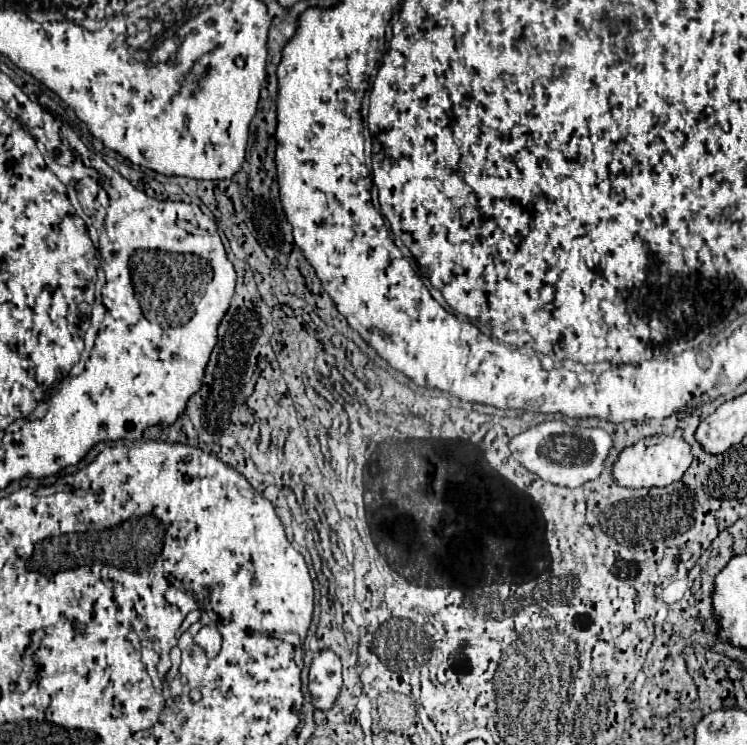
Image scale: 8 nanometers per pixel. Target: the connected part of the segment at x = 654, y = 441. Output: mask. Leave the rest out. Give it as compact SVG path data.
M665 434L649 436L649 438L643 438L629 448L625 448L619 454L619 460L615 462L615 468L613 468L613 476L615 476L617 484L621 484L625 488L669 486L669 484L683 478L685 470L691 466L691 460L693 460L691 446L683 438L665 436Z

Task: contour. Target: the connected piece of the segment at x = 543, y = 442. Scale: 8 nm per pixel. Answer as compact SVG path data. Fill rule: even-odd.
M549 420L517 434L511 440L509 448L517 462L521 462L529 472L537 474L545 482L577 488L601 476L603 464L613 448L613 438L603 428L569 426L567 422L561 420Z

